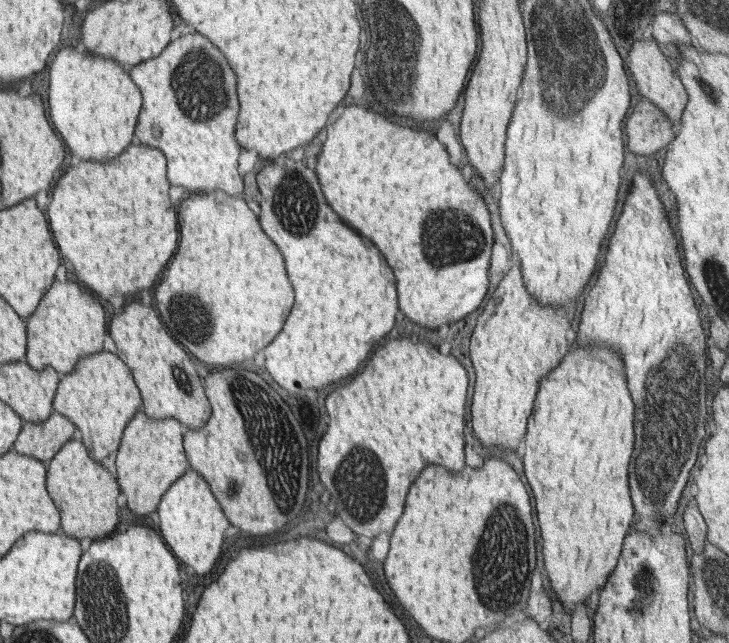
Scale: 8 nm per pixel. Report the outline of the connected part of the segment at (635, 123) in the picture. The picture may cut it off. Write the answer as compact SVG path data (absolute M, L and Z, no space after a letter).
M643 100L634 106L630 118L626 120L628 148L637 155L657 154L658 150L667 147L676 135L676 128L666 113L650 100Z

